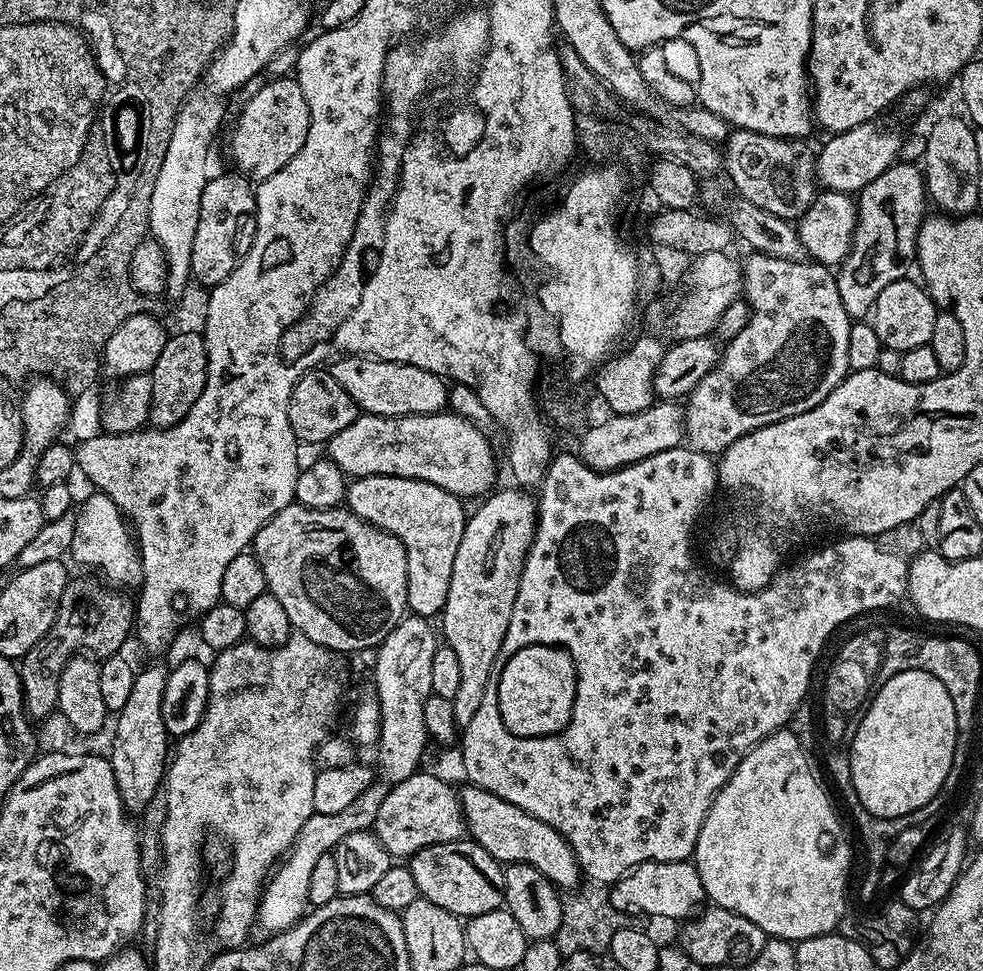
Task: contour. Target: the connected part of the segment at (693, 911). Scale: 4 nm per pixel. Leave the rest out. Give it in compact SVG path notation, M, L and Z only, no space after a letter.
M688 860L642 862L630 869L618 883L611 885L609 898L614 909L624 912L629 918L661 916L664 920L680 920L679 922L695 917L706 900L702 878L695 863Z

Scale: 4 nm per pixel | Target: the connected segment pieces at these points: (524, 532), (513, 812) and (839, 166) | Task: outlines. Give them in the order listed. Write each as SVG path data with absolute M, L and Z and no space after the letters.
M511 486L505 492L496 490L491 493L483 501L484 504L476 513L467 517L464 525L464 533L462 534L462 542L458 542L458 554L454 554L454 570L450 573L450 590L446 594L446 602L442 613L442 621L444 620L444 634L442 630L442 640L450 646L450 650L454 650L454 654L458 658L460 666L460 684L458 685L458 694L454 694L451 700L454 706L454 718L457 725L463 726L470 722L470 718L474 718L474 713L478 711L478 706L482 706L482 698L486 698L486 690L490 687L494 680L494 673L497 671L498 650L502 650L502 638L506 638L506 626L510 626L510 614L514 614L514 598L518 598L518 582L520 575L524 569L524 559L527 558L528 552L532 549L532 539L536 533L538 523L538 500L531 491L521 490L519 487Z
M475 786L467 787L464 789L461 787L458 792L466 832L478 846L482 846L482 850L486 850L486 854L490 854L504 866L509 864L534 866L534 870L542 870L542 874L546 874L546 878L550 878L550 882L555 884L557 889L575 890L581 887L580 864L561 832L554 830L554 826L546 826L542 818L526 814L526 810L498 798L496 794L490 794Z
M869 122L862 126L854 126L854 130L837 132L827 137L828 141L821 146L816 157L816 179L821 189L829 192L847 192L859 194L863 188L870 186L878 174L897 163L900 152L900 136L888 128L875 128Z

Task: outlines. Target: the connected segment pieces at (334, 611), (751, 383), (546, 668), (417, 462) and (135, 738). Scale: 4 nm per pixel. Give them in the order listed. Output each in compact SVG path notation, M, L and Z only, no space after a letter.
M295 502L288 504L281 512L274 514L274 518L270 518L270 522L266 526L262 526L262 530L258 530L254 541L254 555L262 566L262 574L266 574L267 591L271 592L274 598L278 598L278 602L282 602L282 606L286 610L286 618L290 618L293 629L299 635L310 638L310 642L318 642L318 646L326 646L330 650L341 654L360 652L363 648L375 649L388 637L390 630L394 630L396 624L404 619L406 615L408 606L408 563L406 562L406 550L402 546L402 542L397 536L391 536L388 532L382 531L381 528L376 528L373 524L360 520L353 512L349 512L347 507L314 510Z
M749 251L747 255L748 257L743 257L742 260L742 296L743 299L747 300L750 309L746 326L742 326L742 334L738 334L734 339L723 345L720 359L712 367L710 374L706 374L706 378L702 378L702 382L698 382L698 386L694 386L694 390L689 392L686 397L684 434L690 447L699 452L722 454L734 442L738 442L738 438L742 438L762 426L776 424L779 420L785 420L794 414L802 414L814 406L818 406L843 382L850 371L846 358L846 346L850 346L850 330L853 321L846 314L846 306L842 306L842 298L838 298L835 275L825 265L815 263L808 258L787 260L786 258L774 258L770 254L753 251Z
M527 644L516 651L496 676L499 713L503 725L516 737L544 737L561 732L573 714L576 701L576 664L559 645Z
M448 410L431 416L360 414L346 430L338 430L338 434L328 440L326 456L348 478L397 476L430 482L461 498L484 498L497 487L496 456L491 442L484 437L484 430Z
M160 664L140 668L130 689L126 706L115 717L116 737L111 737L112 769L118 782L120 797L129 813L137 814L152 799L157 799L166 779L166 769L170 759L170 737L162 722L162 692L166 690L169 669Z

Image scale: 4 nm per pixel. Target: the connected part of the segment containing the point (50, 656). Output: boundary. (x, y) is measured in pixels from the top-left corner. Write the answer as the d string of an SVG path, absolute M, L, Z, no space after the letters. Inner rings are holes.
M69 579L66 590L62 594L60 613L50 626L46 636L43 636L33 648L19 661L20 685L24 691L26 712L33 721L41 722L58 708L58 682L66 662L71 656L88 653L96 658L115 656L133 635L136 610L133 597L122 594L121 589L109 586L96 580ZM80 599L88 600L92 613L88 616L88 624L84 624L84 616L76 609Z

